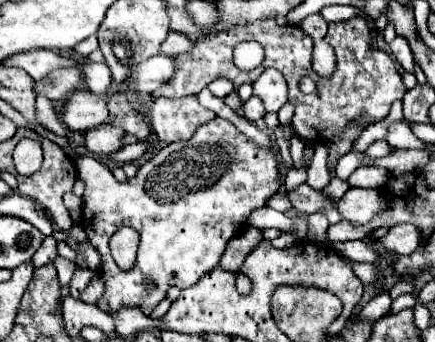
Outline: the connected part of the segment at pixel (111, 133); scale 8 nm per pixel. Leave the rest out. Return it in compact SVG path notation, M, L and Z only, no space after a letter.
M101 125L85 135L85 149L95 157L107 157L123 147L125 131L115 125Z

